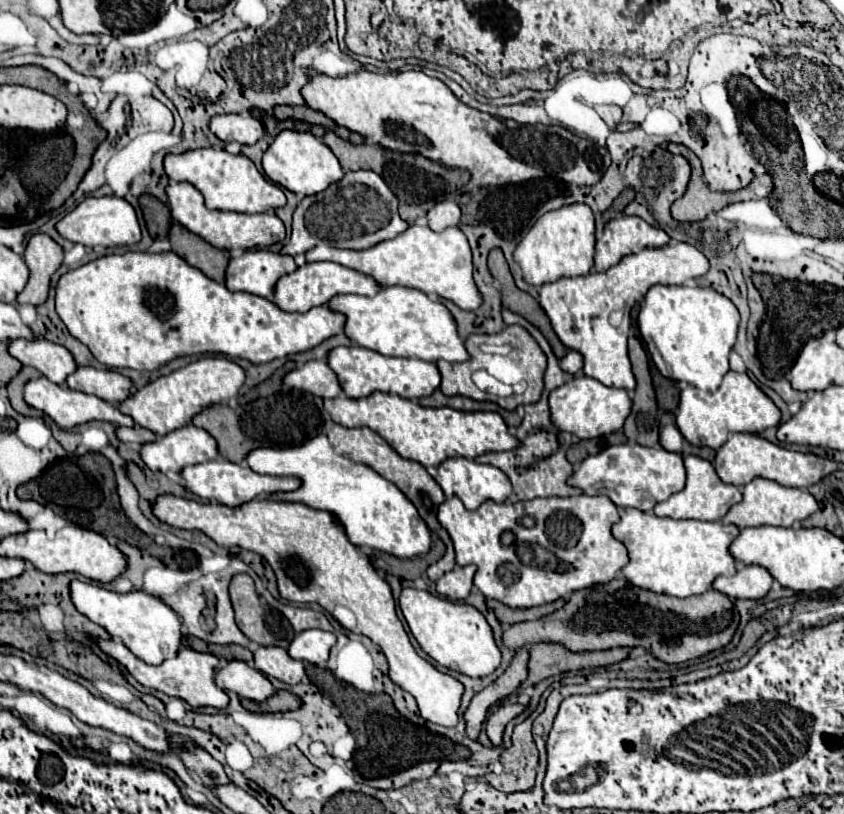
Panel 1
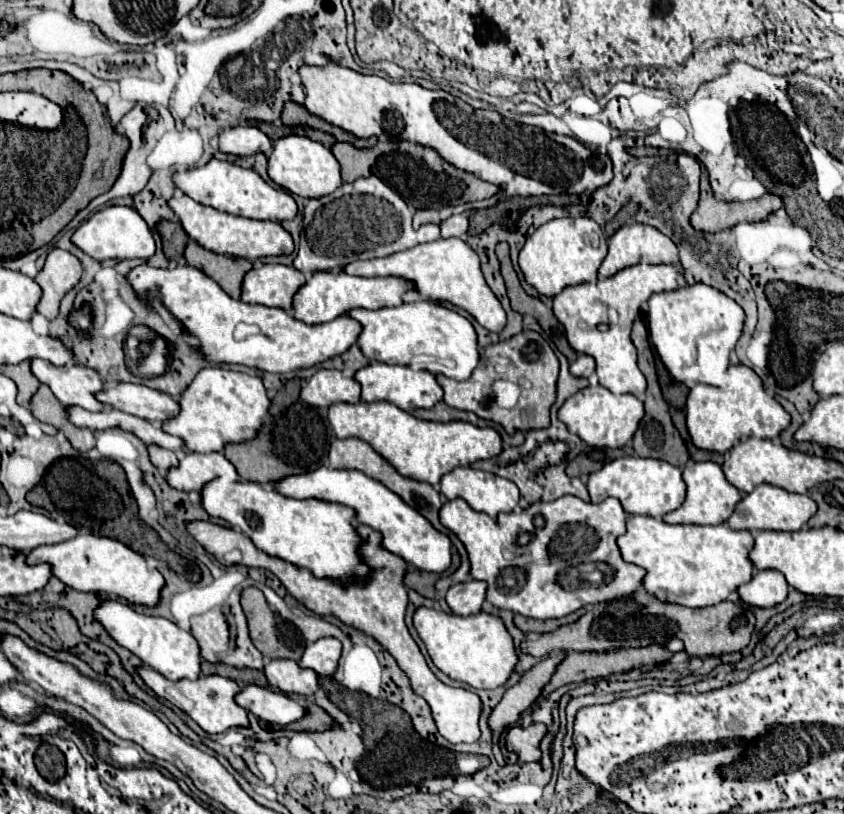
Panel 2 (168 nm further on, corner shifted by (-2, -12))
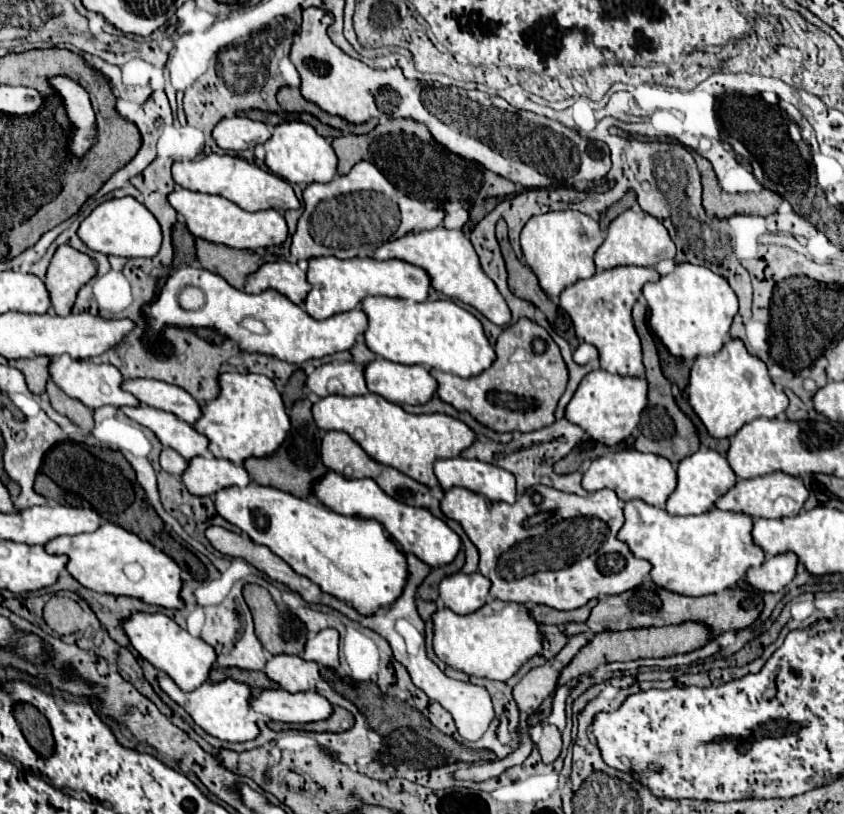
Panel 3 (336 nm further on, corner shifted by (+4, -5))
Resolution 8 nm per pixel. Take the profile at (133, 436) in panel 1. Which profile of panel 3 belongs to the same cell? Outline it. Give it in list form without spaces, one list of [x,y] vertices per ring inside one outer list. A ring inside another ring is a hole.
[[[166,447],[160,455],[160,465],[164,471],[168,471],[172,475],[182,475],[182,471],[186,471],[186,467],[188,467],[188,459],[178,455],[174,449]]]

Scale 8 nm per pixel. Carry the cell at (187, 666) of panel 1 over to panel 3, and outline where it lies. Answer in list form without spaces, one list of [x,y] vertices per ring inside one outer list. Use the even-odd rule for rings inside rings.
[[[166,673],[158,675],[158,683],[160,683],[162,691],[166,691],[180,707],[184,707],[186,713],[194,719],[194,723],[198,727],[202,727],[208,735],[218,737],[222,741],[230,741],[230,743],[252,741],[260,735],[258,725],[248,719],[250,701],[252,701],[252,691],[250,691],[248,685],[226,679],[222,683],[204,683],[200,689],[196,689],[192,693],[186,693]]]

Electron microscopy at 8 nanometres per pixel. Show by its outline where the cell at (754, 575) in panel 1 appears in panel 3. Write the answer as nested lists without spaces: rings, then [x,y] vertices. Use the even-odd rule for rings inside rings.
[[[794,553],[766,557],[760,567],[748,571],[748,583],[758,591],[780,591],[794,579],[796,567],[798,557]]]

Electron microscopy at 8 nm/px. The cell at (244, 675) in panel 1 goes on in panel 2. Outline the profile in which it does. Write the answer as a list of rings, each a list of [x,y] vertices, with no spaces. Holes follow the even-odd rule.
[[[246,684],[234,698],[234,702],[254,716],[286,726],[306,714],[306,708],[290,700],[282,692],[272,692],[270,688],[262,688],[256,684]]]

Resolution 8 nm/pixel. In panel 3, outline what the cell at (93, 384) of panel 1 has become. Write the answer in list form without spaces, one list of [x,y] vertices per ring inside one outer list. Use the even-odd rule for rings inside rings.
[[[134,379],[124,381],[122,389],[136,395],[142,405],[174,413],[190,425],[194,425],[202,417],[202,405],[178,385],[162,383],[156,379]]]

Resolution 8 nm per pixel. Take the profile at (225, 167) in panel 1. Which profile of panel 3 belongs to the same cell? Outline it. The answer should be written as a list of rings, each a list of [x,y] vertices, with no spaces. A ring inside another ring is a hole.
[[[208,155],[200,161],[178,161],[172,165],[172,177],[174,181],[190,191],[200,191],[200,193],[212,193],[212,195],[222,195],[228,201],[236,203],[244,211],[262,211],[262,209],[276,209],[280,213],[288,209],[298,209],[300,201],[288,181],[282,177],[262,171],[254,163],[248,163],[240,157],[232,155]]]

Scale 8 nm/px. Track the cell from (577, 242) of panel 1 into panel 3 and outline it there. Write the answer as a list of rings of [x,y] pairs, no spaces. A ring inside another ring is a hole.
[[[558,211],[534,215],[522,229],[520,243],[524,261],[536,273],[540,287],[550,299],[556,299],[564,287],[574,285],[580,279],[588,279],[596,273],[594,251],[602,245],[604,235],[594,219],[580,211]]]

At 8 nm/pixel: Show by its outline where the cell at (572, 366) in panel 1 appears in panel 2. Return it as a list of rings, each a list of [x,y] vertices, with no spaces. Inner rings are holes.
[[[580,354],[578,360],[570,364],[570,374],[572,374],[574,378],[588,378],[588,376],[594,372],[594,368],[596,368],[594,360],[592,360],[590,356],[582,356],[582,354]]]

